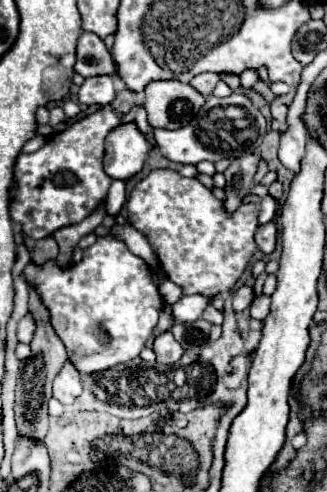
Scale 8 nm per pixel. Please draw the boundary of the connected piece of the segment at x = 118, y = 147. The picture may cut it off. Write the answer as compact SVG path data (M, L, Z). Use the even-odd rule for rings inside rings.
M134 121L120 123L118 129L112 129L106 137L104 171L112 179L130 179L142 169L148 151L148 141L140 133L138 125Z

